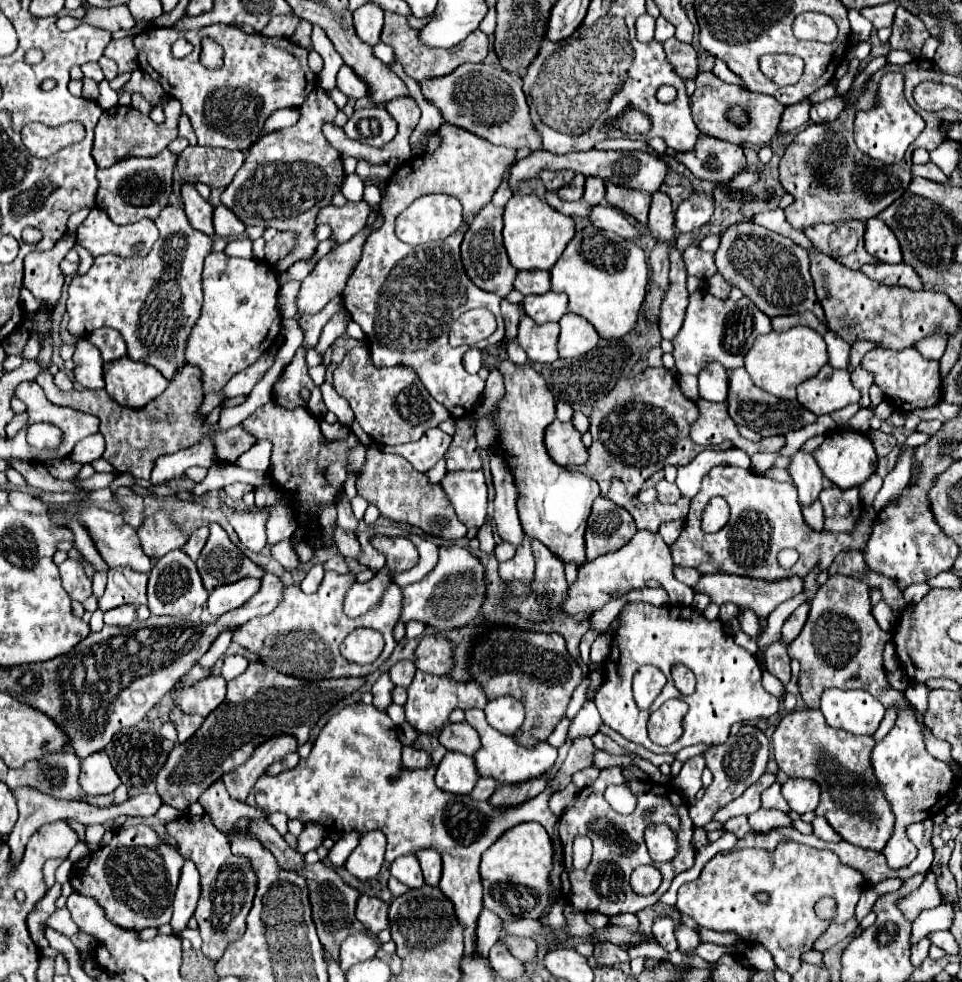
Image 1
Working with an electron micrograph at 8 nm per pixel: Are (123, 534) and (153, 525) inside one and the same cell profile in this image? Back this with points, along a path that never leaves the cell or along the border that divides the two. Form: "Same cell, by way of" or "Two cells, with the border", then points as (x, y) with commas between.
Two cells, with the border (137, 530), (138, 540), (140, 541), (143, 553), (145, 553), (145, 555), (147, 555), (148, 558), (152, 559)

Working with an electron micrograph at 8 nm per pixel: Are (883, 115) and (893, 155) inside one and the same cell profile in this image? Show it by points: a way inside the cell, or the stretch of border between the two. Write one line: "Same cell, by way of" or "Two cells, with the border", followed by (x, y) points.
Same cell, by way of (887, 130)

